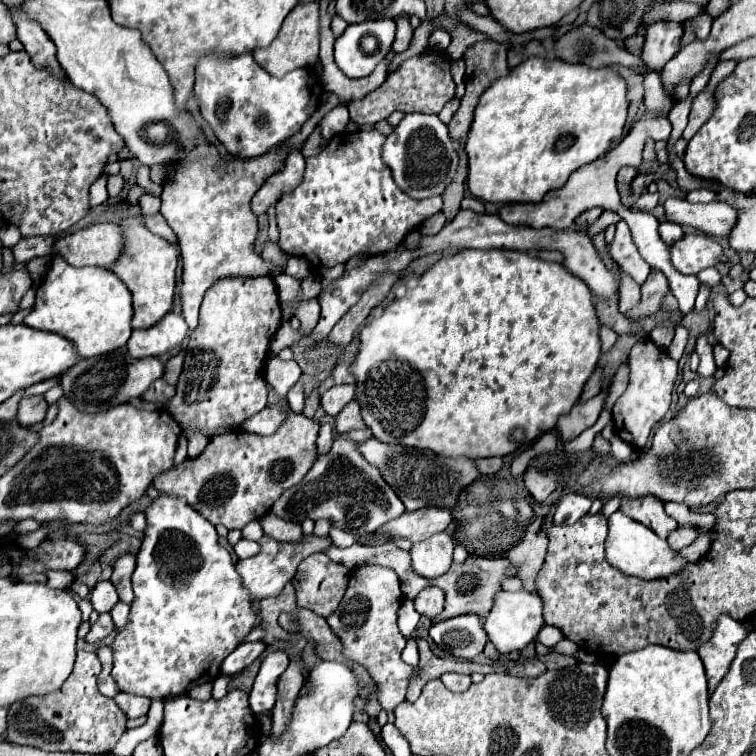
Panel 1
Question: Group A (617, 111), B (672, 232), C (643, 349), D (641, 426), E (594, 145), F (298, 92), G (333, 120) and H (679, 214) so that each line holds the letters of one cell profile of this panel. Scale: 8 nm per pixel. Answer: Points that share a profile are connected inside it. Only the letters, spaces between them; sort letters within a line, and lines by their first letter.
A E
B
C D
F
G
H

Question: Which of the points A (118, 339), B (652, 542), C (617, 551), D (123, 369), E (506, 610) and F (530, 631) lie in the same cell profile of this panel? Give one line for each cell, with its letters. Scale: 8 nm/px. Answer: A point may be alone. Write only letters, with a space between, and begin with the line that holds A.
A
B C
D
E F

